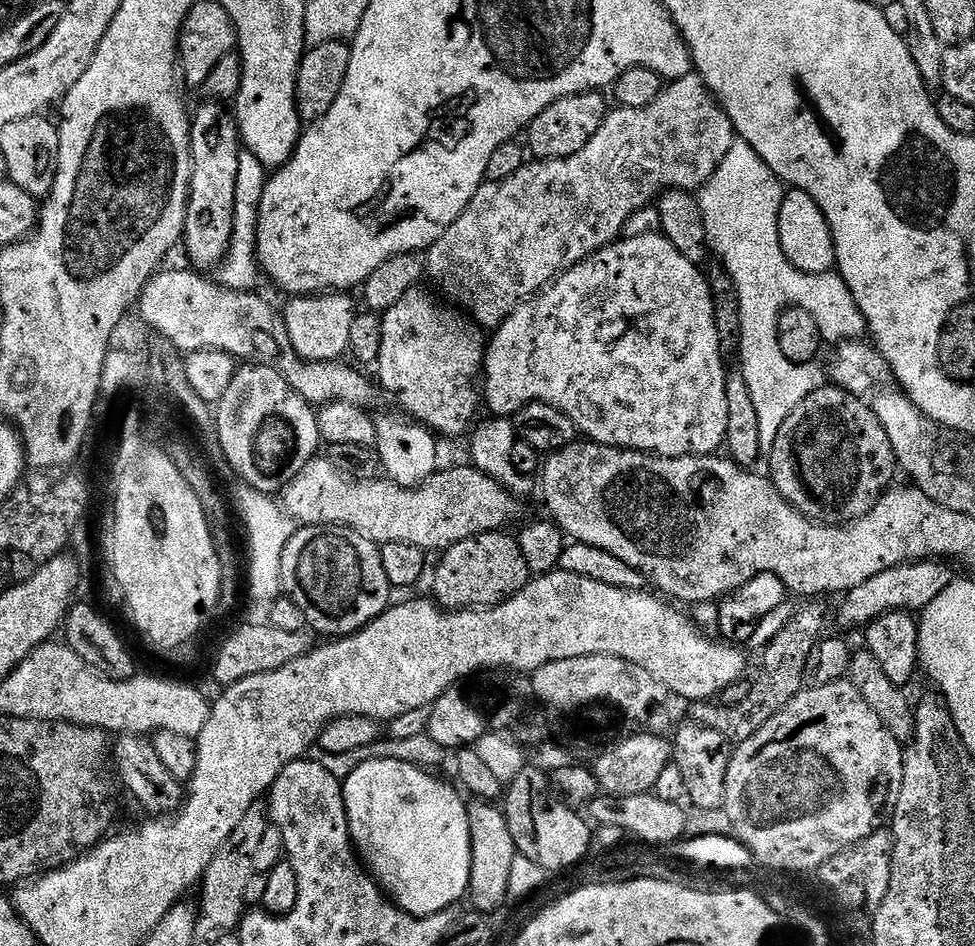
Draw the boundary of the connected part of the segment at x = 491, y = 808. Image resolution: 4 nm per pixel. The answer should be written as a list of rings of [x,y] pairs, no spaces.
[[[473,799],[468,804],[468,821],[470,822],[471,832],[471,882],[469,884],[469,901],[472,900],[471,907],[479,912],[481,915],[492,916],[496,911],[501,911],[505,907],[500,898],[502,897],[502,890],[504,890],[504,884],[509,884],[506,881],[506,876],[510,876],[508,868],[513,868],[514,862],[518,858],[514,838],[510,833],[509,823],[507,821],[505,813],[495,803]]]

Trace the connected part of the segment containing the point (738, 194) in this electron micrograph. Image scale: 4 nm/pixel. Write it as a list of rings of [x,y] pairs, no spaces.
[[[737,139],[730,146],[730,154],[722,158],[718,170],[699,189],[698,199],[701,216],[705,220],[705,238],[711,255],[724,265],[734,286],[738,290],[740,303],[740,366],[744,370],[742,382],[750,390],[754,398],[754,410],[758,410],[758,430],[760,431],[760,451],[768,454],[772,451],[774,442],[778,438],[778,430],[782,430],[782,422],[803,402],[811,392],[823,385],[826,372],[816,368],[815,363],[795,364],[782,354],[782,346],[778,342],[778,322],[781,314],[787,308],[801,308],[806,310],[818,322],[820,339],[839,346],[849,340],[857,340],[868,331],[868,323],[854,298],[852,291],[846,286],[844,279],[835,271],[826,272],[822,276],[815,276],[809,272],[798,270],[786,258],[782,250],[782,242],[778,234],[778,214],[784,201],[785,185],[762,160],[760,155],[746,143]]]

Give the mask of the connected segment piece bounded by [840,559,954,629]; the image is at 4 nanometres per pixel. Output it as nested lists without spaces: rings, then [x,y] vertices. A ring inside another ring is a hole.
[[[939,559],[934,560],[917,560],[907,564],[899,564],[890,570],[882,570],[882,574],[874,574],[862,586],[852,588],[843,597],[840,604],[840,624],[844,628],[863,629],[869,624],[873,624],[878,618],[882,618],[887,612],[909,611],[913,614],[919,613],[942,590],[949,588],[954,583],[954,575],[947,568],[947,563]]]

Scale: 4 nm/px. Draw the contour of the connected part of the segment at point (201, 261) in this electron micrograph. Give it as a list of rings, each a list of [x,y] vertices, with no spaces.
[[[204,102],[201,108],[191,113],[192,129],[192,181],[188,195],[188,209],[184,219],[182,249],[188,255],[193,269],[215,269],[228,253],[234,230],[236,209],[236,183],[238,162],[242,151],[240,132],[236,129],[236,117],[228,112],[223,103]]]

